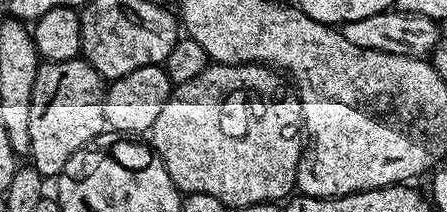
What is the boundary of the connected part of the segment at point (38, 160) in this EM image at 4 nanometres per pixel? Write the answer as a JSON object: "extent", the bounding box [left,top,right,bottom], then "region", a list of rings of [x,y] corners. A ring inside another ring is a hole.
{"extent":[29,58,105,178],"region":[[[82,58],[56,64],[40,63],[29,106],[29,160],[44,178],[58,177],[64,171],[62,168],[74,158],[75,152],[81,151],[90,140],[105,132],[104,91],[103,77]]]}

